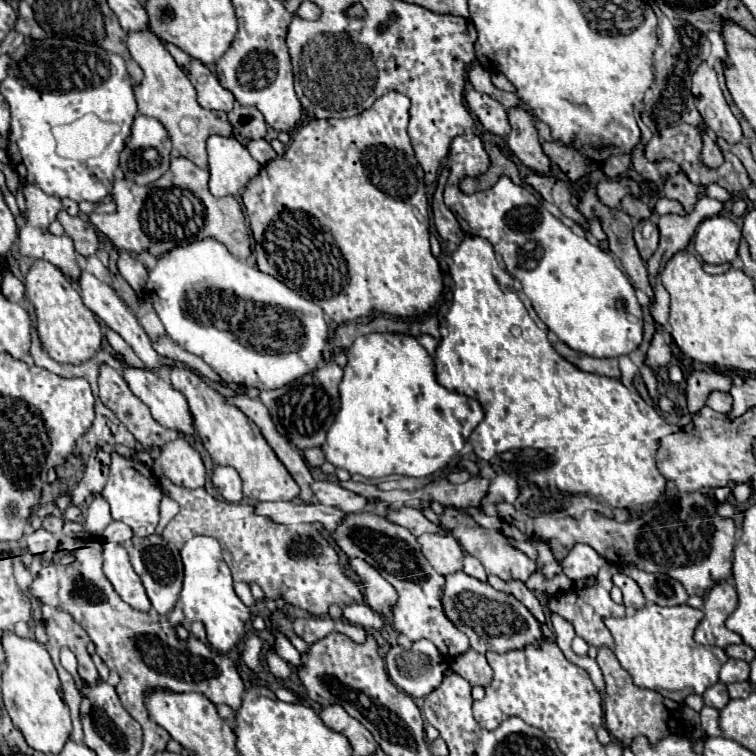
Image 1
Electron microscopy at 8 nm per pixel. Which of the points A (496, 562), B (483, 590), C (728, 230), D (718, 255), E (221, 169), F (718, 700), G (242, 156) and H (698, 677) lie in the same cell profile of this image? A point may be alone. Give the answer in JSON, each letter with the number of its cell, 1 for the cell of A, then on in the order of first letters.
{"A":1,"B":2,"C":3,"D":3,"E":4,"F":5,"G":4,"H":6}

